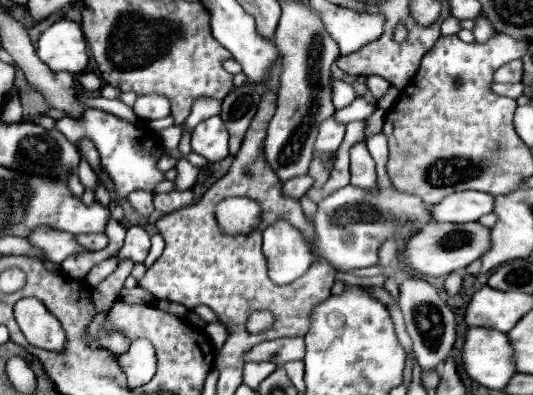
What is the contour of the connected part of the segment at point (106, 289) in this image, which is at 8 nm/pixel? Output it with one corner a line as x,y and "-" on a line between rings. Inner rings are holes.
132,260
122,262
106,280
102,280
102,284
98,284
98,288
92,290
92,304
98,314
108,312
112,308
112,302
118,300
118,294
124,286
124,280
130,276
132,266
134,266

